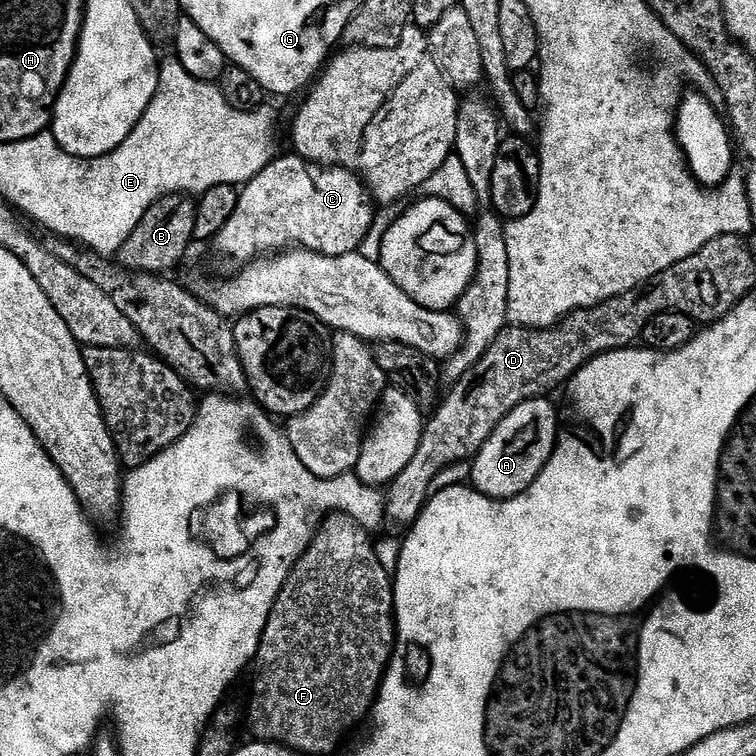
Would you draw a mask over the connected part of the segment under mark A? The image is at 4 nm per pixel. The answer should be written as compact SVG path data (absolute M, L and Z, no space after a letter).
M548 398L523 400L476 453L472 464L471 487L494 500L508 500L520 496L538 478L556 448L558 431L558 408Z

